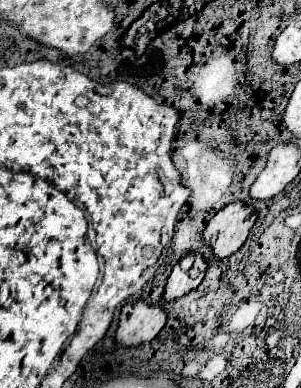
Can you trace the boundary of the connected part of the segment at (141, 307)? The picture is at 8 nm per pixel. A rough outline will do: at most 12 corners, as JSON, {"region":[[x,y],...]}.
{"region":[[147,301],[121,309],[115,339],[147,343],[165,327],[167,313]]}

